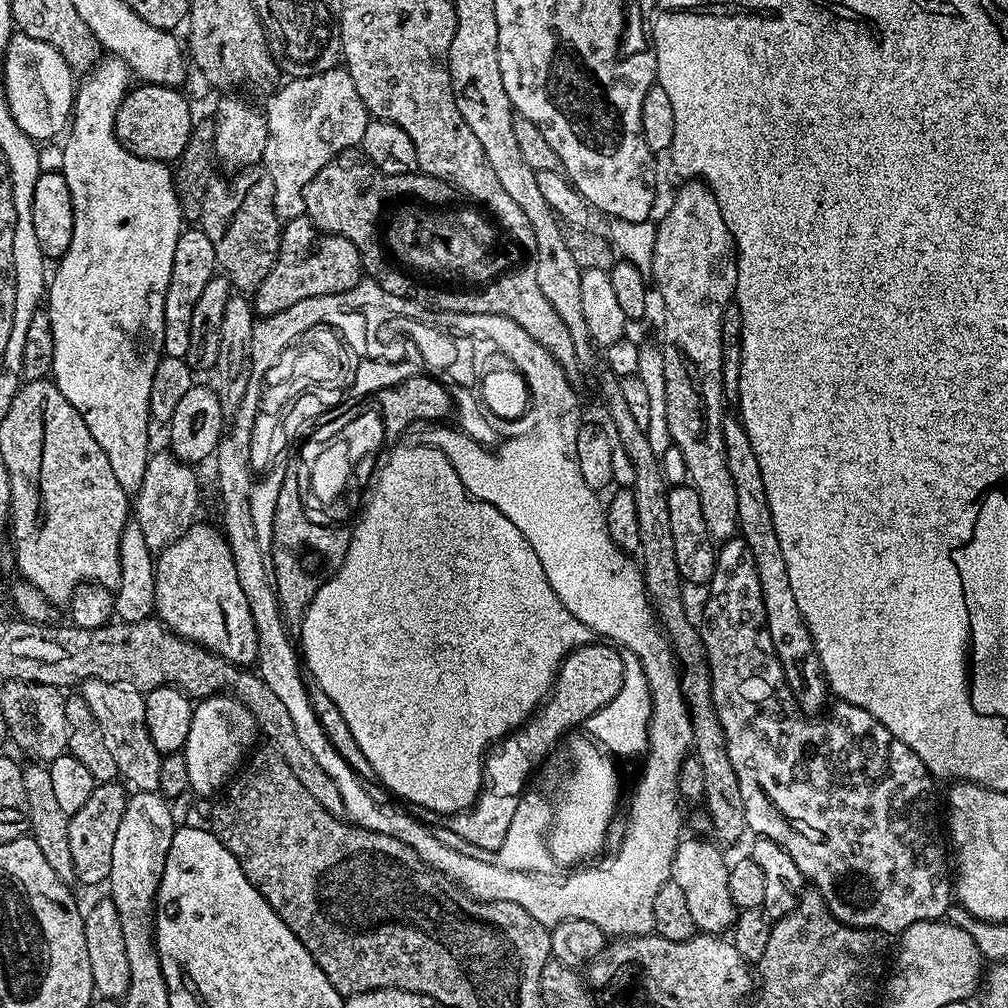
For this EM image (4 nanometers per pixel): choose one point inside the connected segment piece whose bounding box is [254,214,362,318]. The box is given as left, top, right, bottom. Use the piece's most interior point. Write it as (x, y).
(309, 262)

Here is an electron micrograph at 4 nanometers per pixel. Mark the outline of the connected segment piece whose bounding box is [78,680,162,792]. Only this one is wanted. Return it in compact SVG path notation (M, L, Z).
M85 680L79 685L78 694L90 706L90 714L98 718L102 726L102 738L106 738L106 747L114 757L120 776L138 792L160 791L160 762L162 754L150 742L146 730L145 693L131 688L129 684L107 684L101 680Z

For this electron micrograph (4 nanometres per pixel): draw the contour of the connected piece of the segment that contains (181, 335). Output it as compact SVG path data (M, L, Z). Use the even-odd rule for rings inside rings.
M188 226L181 231L178 246L174 246L174 266L170 270L170 286L166 286L166 306L164 307L164 351L170 358L185 358L190 350L190 318L194 318L194 306L206 282L217 275L218 265L214 246L206 238L203 228Z

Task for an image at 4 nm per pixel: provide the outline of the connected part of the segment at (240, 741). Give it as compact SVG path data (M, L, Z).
M221 694L207 696L205 700L199 701L192 709L190 734L186 734L186 742L182 749L182 755L186 758L187 774L190 777L189 789L197 797L213 797L221 793L239 771L253 747L252 739L257 739L257 736L256 719L235 696Z

